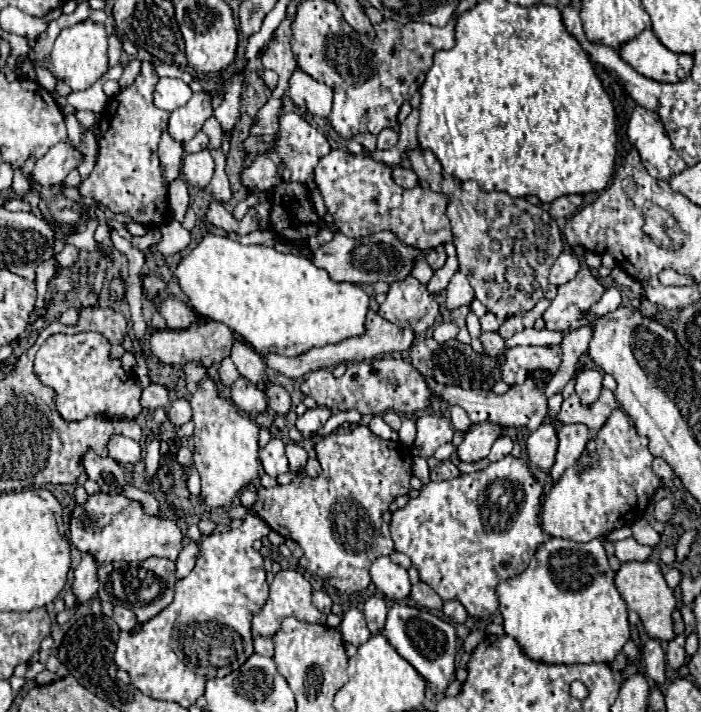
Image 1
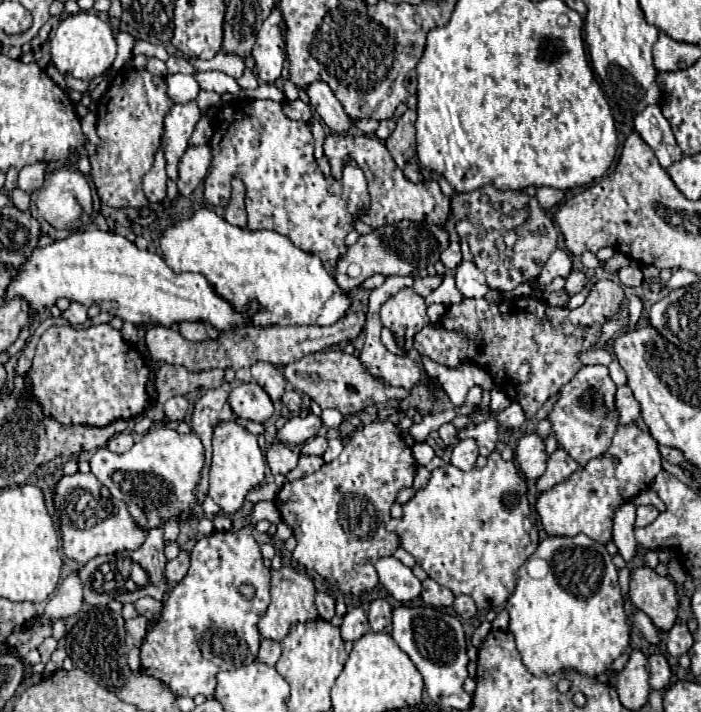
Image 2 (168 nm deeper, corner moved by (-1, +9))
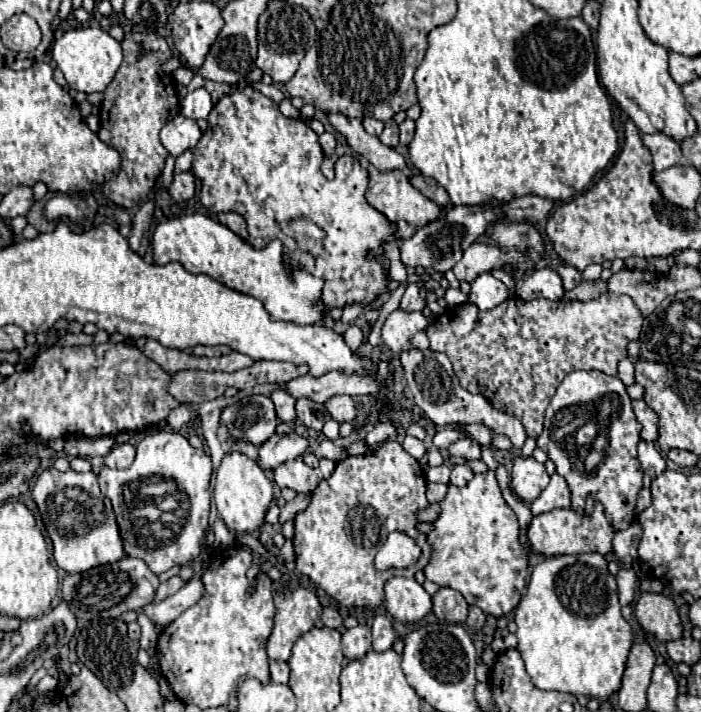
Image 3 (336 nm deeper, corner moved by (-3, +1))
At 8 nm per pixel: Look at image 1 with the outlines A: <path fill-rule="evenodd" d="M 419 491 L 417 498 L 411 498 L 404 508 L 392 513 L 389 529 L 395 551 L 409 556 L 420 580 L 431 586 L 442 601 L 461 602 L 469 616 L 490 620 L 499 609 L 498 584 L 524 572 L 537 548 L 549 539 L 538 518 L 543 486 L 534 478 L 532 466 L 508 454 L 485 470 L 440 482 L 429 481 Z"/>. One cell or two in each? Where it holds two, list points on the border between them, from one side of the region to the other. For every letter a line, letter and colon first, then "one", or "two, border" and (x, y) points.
A: one

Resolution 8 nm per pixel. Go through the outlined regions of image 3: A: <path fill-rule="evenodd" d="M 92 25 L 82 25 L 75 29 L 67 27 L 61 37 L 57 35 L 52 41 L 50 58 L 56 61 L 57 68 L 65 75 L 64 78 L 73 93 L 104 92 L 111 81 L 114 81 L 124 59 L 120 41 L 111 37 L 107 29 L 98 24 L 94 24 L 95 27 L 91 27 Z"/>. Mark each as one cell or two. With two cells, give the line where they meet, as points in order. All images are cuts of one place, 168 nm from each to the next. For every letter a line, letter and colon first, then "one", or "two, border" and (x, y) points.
A: one

